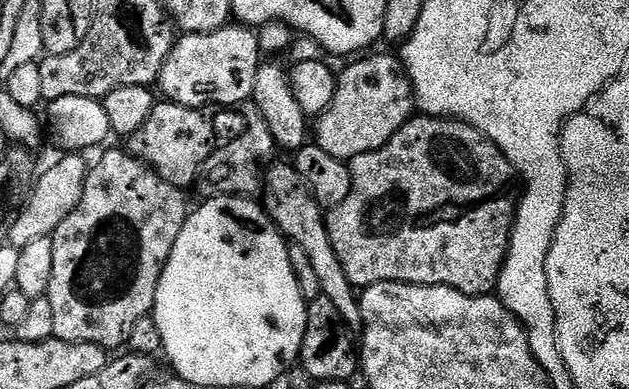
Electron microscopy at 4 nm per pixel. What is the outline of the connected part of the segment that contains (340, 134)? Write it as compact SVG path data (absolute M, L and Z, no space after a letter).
M397 55L369 56L355 59L350 62L355 64L337 73L336 94L332 94L328 110L324 110L316 120L316 143L337 160L349 162L360 154L380 150L380 146L388 143L392 134L401 130L416 112L414 88L401 59Z

